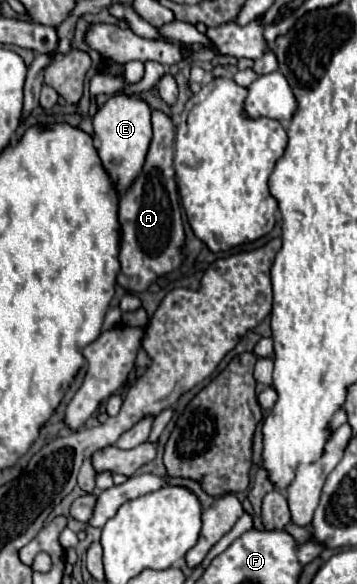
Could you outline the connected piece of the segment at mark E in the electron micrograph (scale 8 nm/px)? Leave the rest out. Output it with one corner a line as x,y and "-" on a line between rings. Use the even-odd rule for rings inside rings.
116,94
116,96
108,98
108,102
104,104
104,108
100,112
96,112
96,116
92,118
92,126
94,126
94,138
100,142
98,156
102,160
104,170
114,180
116,192
128,190
142,172
148,144
152,140
148,104
136,96

